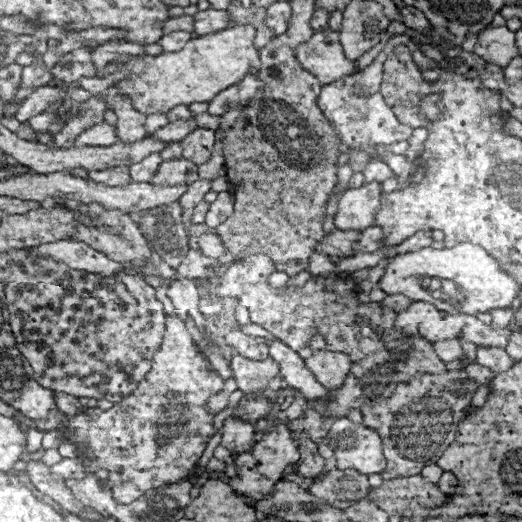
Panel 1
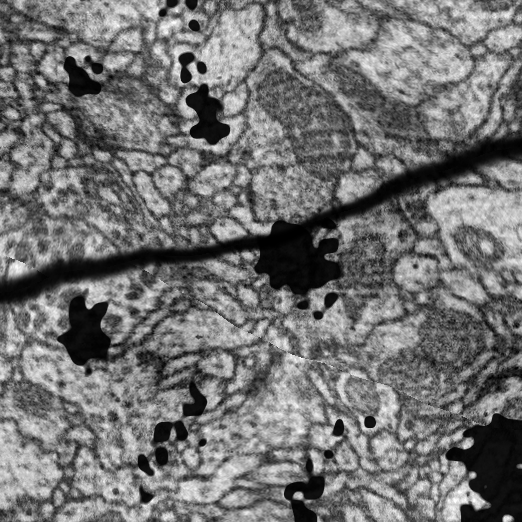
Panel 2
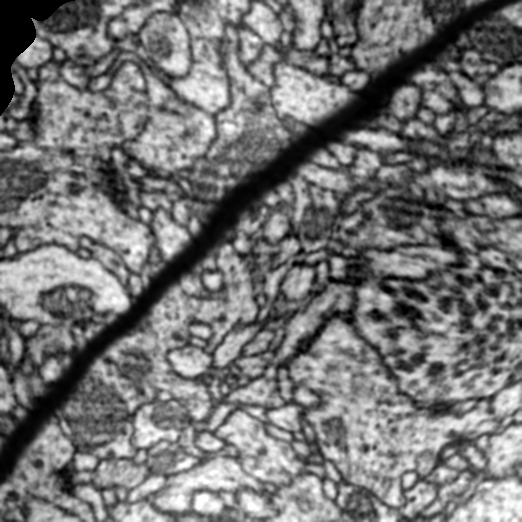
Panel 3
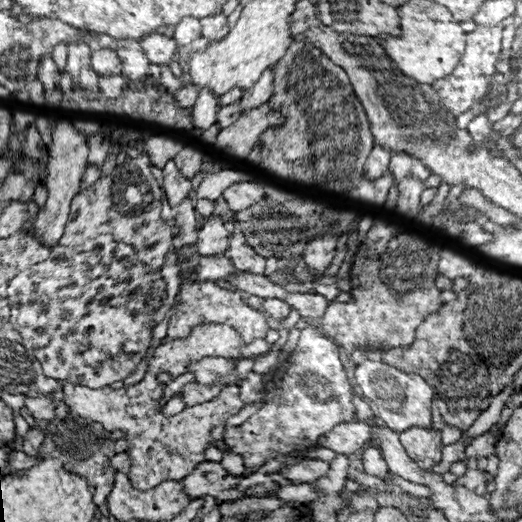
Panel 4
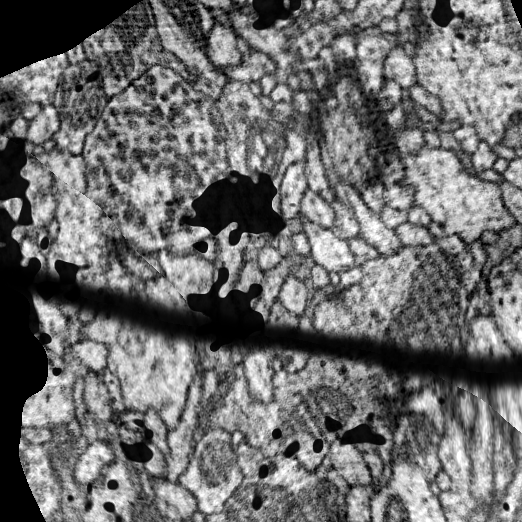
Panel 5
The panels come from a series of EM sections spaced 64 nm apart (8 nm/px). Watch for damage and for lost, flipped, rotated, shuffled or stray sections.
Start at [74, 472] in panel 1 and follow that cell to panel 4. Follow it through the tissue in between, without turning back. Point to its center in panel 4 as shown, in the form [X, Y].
[122, 463]

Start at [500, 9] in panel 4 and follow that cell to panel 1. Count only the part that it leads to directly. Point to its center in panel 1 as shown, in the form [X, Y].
[497, 45]

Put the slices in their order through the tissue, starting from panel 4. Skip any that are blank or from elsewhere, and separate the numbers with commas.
4, 2, 5, 3, 1

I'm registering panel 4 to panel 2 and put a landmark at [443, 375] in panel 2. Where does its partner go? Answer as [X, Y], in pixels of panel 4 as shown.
[493, 367]

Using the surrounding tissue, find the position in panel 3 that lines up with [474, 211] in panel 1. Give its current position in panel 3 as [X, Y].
[55, 212]

